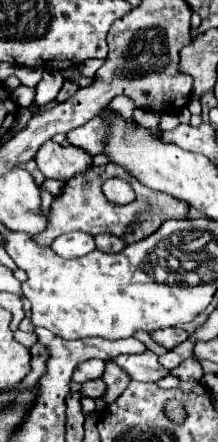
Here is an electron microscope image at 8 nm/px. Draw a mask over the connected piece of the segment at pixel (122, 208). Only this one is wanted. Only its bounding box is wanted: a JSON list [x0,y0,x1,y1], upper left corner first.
[33,163,189,247]

